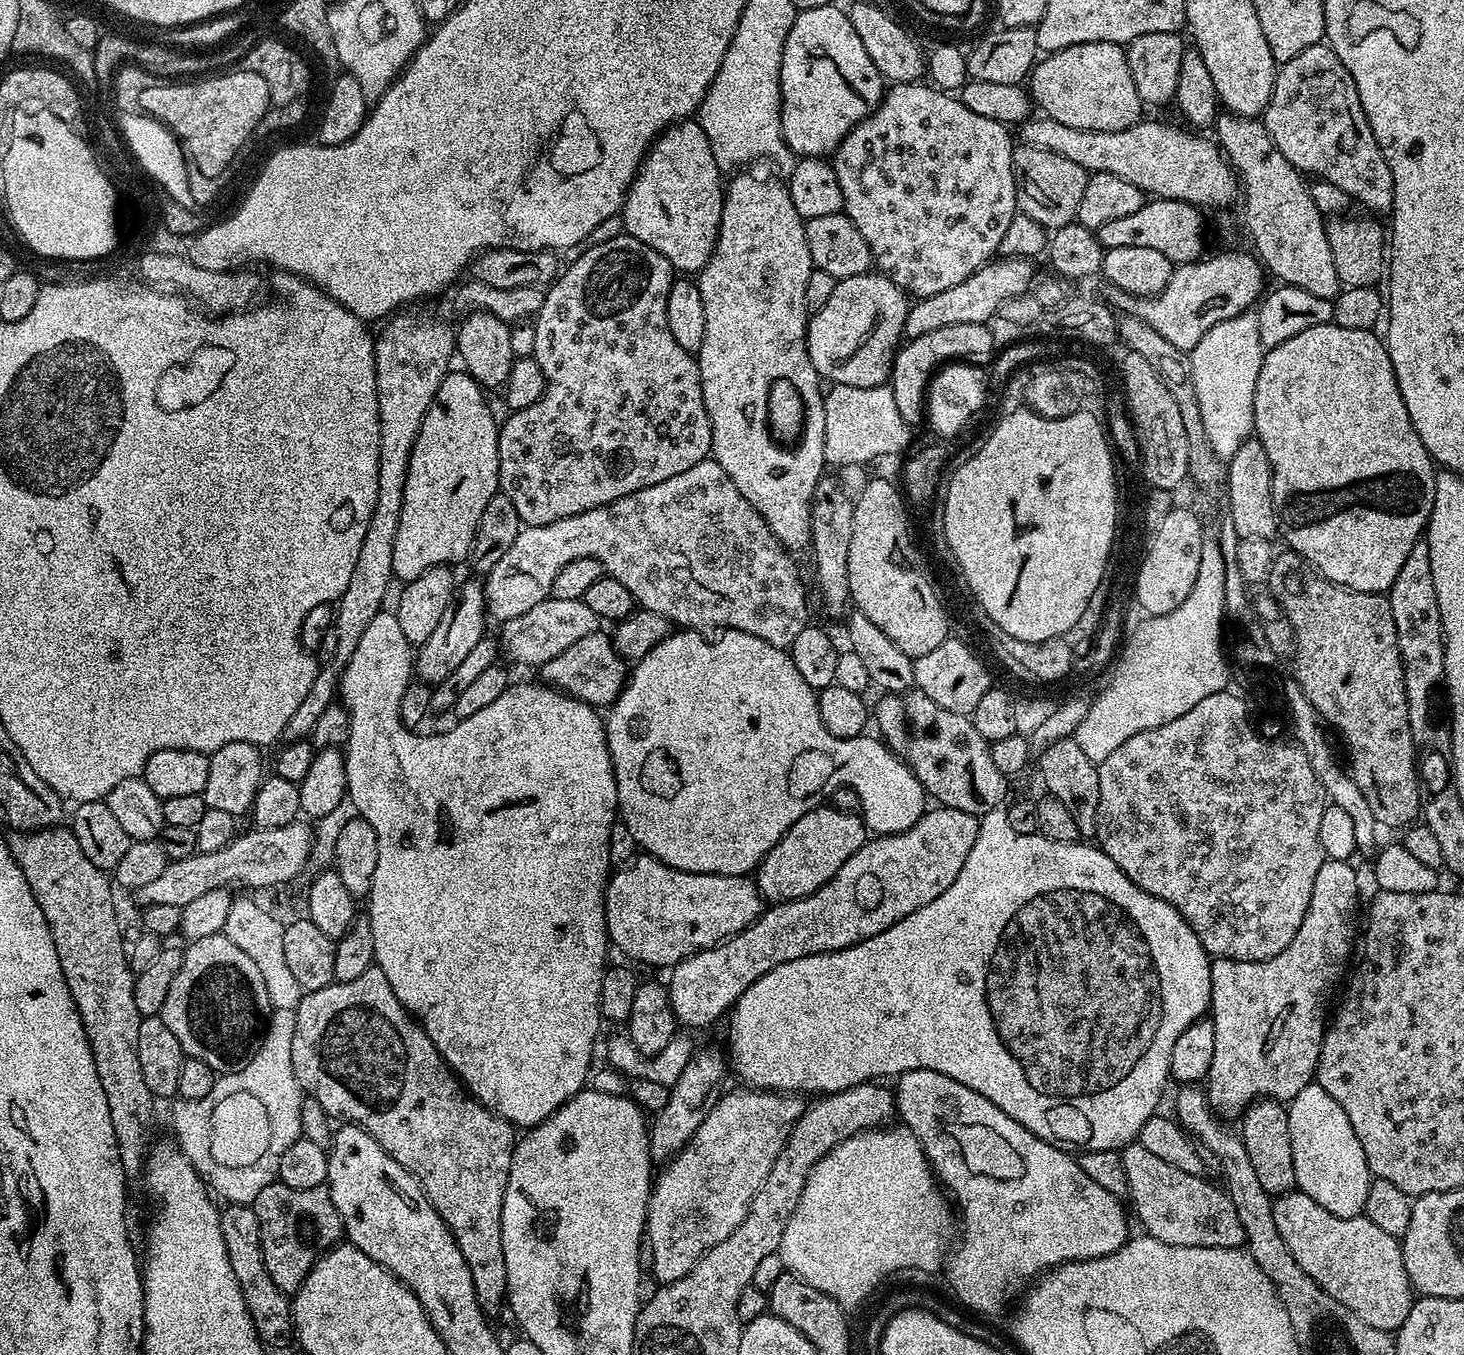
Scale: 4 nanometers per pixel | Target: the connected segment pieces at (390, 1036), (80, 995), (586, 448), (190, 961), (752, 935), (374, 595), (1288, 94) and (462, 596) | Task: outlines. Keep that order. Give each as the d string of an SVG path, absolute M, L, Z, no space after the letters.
M372 967L364 971L358 978L351 982L333 982L327 984L322 990L304 992L296 1009L296 1021L294 1022L294 1042L290 1042L290 1062L294 1062L294 1074L298 1078L301 1089L311 1099L322 1106L328 1115L340 1122L356 1124L362 1130L366 1130L398 1162L412 1177L422 1186L426 1198L438 1210L442 1222L446 1222L448 1229L452 1231L453 1238L458 1242L458 1250L462 1250L462 1258L470 1266L470 1278L474 1278L474 1294L478 1294L478 1302L484 1308L485 1313L493 1314L506 1300L508 1287L506 1286L506 1262L502 1258L502 1198L506 1194L506 1182L510 1178L510 1162L512 1151L516 1149L518 1139L517 1129L508 1120L484 1107L475 1096L471 1095L467 1088L460 1082L460 1077L449 1068L448 1063L438 1054L434 1042L426 1034L426 1030L408 1011L398 1002L398 994L394 994L394 986L386 982L386 974L382 970Z
M71 827L21 832L13 837L8 840L8 848L22 874L26 874L36 904L46 914L66 986L70 986L74 1006L92 1044L98 1082L102 1082L106 1102L110 1102L110 1122L114 1122L122 1166L129 1177L139 1177L154 1143L152 1119L157 1101L146 1086L146 1078L142 1078L142 1066L138 1066L138 1026L142 1017L134 1006L134 973L128 963L126 940L124 944L120 937L120 920L112 901L113 881L105 869L94 866L82 854Z
M627 234L610 238L610 242L588 244L584 250L569 268L567 265L552 281L544 292L540 311L534 317L534 346L531 357L538 362L544 375L544 393L538 402L517 412L509 411L508 417L502 420L498 428L499 491L511 499L514 510L525 527L549 525L550 522L598 507L602 498L611 495L609 492L615 488L616 480L655 482L659 476L674 478L674 474L682 474L682 470L690 470L690 466L698 466L698 462L709 459L712 450L712 427L702 398L697 357L682 350L682 346L674 342L674 334L670 334L670 326L666 322L666 298L670 294L674 279L672 264L662 258L658 250L650 250L650 246Z
M221 934L210 938L198 938L183 949L182 970L174 974L166 1002L160 1011L160 1017L170 1026L174 1038L182 1046L185 1057L193 1056L198 1062L206 1062L218 1074L237 1072L258 1054L268 1030L270 1005L267 1000L266 985L262 982L261 971L254 966L254 961L230 942L230 938Z
M943 806L933 809L933 812L932 809L925 811L921 820L910 826L910 830L865 840L858 851L842 862L842 870L838 870L830 882L814 890L814 894L765 907L759 918L746 930L729 936L705 952L686 956L682 962L678 962L671 969L672 977L666 980L677 1025L704 1028L719 1016L727 1017L730 1010L736 1007L738 998L742 998L742 994L746 994L746 990L750 990L750 986L754 986L762 974L770 974L774 966L794 962L794 958L849 948L866 938L874 938L874 934L882 934L882 930L894 926L894 922L902 922L906 914L914 914L914 910L922 910L922 906L934 902L934 898L938 898L938 894L942 894L942 890L949 888L950 882L958 878L958 870L962 870L970 849L974 847L974 838L978 838L981 821L974 814L966 814L962 810Z
M404 310L393 315L383 325L380 336L375 337L376 350L376 397L378 398L378 498L374 502L374 514L370 514L370 526L366 526L366 538L362 538L362 550L358 550L358 562L354 565L354 574L350 574L350 586L338 601L338 611L333 617L332 631L335 634L334 656L330 662L321 665L316 672L310 691L303 698L293 717L286 724L283 741L292 743L296 740L307 739L313 730L314 722L318 720L326 706L332 704L337 697L341 674L349 665L350 657L362 638L363 631L374 617L385 607L384 599L388 596L388 587L394 584L394 538L398 534L398 522L402 514L402 498L406 490L406 474L410 466L410 454L414 450L414 442L418 438L418 430L422 426L422 418L426 418L426 410L438 394L438 386L442 386L444 377L448 375L454 364L456 350L456 334L453 325L439 324L432 316L419 316L416 312Z
M1329 44L1310 46L1277 67L1274 90L1262 113L1262 123L1282 158L1305 177L1339 186L1357 205L1369 208L1369 213L1391 213L1394 178L1390 166L1386 166L1374 130L1366 122L1354 78L1350 78L1350 70L1342 66L1342 58L1334 54Z
M479 579L468 580L459 585L454 597L454 603L449 612L442 614L437 629L430 634L430 638L422 644L416 652L416 668L423 683L430 686L440 684L450 676L455 669L474 650L474 647L485 637L484 624L488 622L486 617L486 605L484 602L484 585Z

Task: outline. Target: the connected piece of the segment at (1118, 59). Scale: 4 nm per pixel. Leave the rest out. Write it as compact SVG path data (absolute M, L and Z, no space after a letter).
M1090 42L1070 46L1066 50L1049 52L1032 69L1030 95L1039 111L1087 132L1117 132L1140 123L1142 101L1130 78L1127 51L1110 42Z

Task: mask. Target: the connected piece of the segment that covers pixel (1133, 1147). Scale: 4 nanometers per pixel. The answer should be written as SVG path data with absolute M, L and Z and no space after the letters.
M1133 1142L1133 1143L1127 1144L1127 1146L1125 1146L1125 1148L1123 1148L1122 1151L1120 1152L1120 1157L1122 1158L1122 1170L1126 1170L1126 1182L1128 1183L1127 1199L1129 1201L1132 1200L1133 1209L1131 1208L1131 1211L1134 1213L1134 1216L1135 1216L1134 1211L1136 1211L1136 1216L1138 1219L1140 1219L1141 1226L1144 1227L1141 1229L1143 1229L1143 1231L1147 1233L1147 1235L1153 1236L1154 1238L1158 1238L1159 1240L1161 1240L1162 1242L1166 1242L1170 1246L1202 1246L1203 1248L1244 1248L1245 1247L1244 1231L1242 1230L1242 1222L1239 1220L1238 1214L1234 1211L1234 1202L1230 1202L1230 1198L1228 1197L1227 1192L1224 1191L1223 1187L1216 1185L1216 1188L1215 1188L1215 1186L1212 1185L1210 1181L1208 1181L1208 1178L1205 1178L1204 1176L1195 1176L1194 1174L1185 1174L1183 1170L1178 1170L1176 1169L1175 1166L1169 1166L1166 1162L1162 1162L1162 1158L1157 1158L1153 1152L1151 1152L1150 1150L1146 1150L1146 1146L1142 1146L1141 1144L1139 1144L1139 1142Z

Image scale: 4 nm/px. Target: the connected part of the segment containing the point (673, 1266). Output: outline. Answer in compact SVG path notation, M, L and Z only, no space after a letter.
M739 1086L728 1092L716 1105L704 1113L704 1121L690 1142L673 1160L659 1169L652 1185L652 1197L648 1200L646 1237L654 1246L654 1262L651 1275L660 1279L661 1285L672 1284L693 1268L718 1242L730 1238L734 1230L746 1218L754 1194L766 1182L766 1174L774 1167L782 1146L790 1138L796 1120L804 1112L806 1104L799 1095L791 1092L769 1092L747 1086Z

